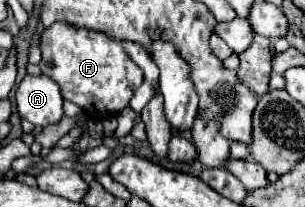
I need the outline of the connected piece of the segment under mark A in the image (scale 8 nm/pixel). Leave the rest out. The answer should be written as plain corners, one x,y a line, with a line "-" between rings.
25,75
17,87
17,111
21,119
31,121
35,127
59,123
63,117
63,97
57,83
53,83
53,79
49,79
47,75

